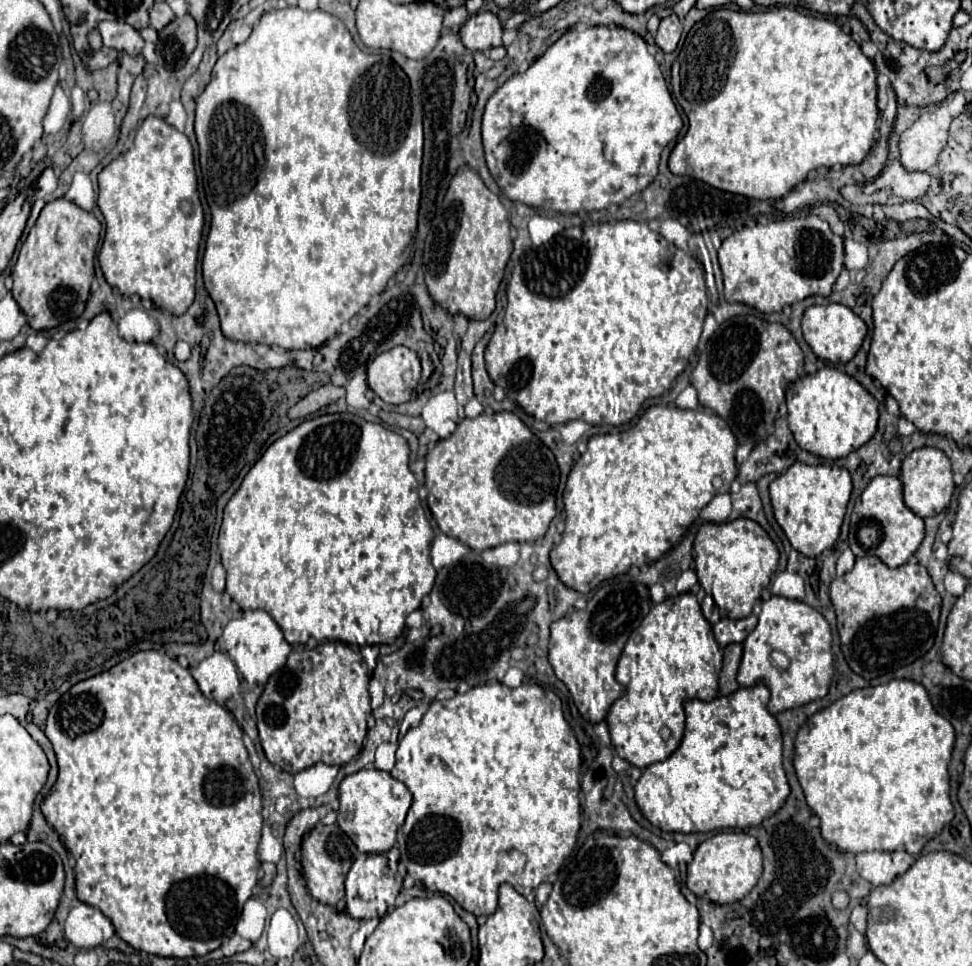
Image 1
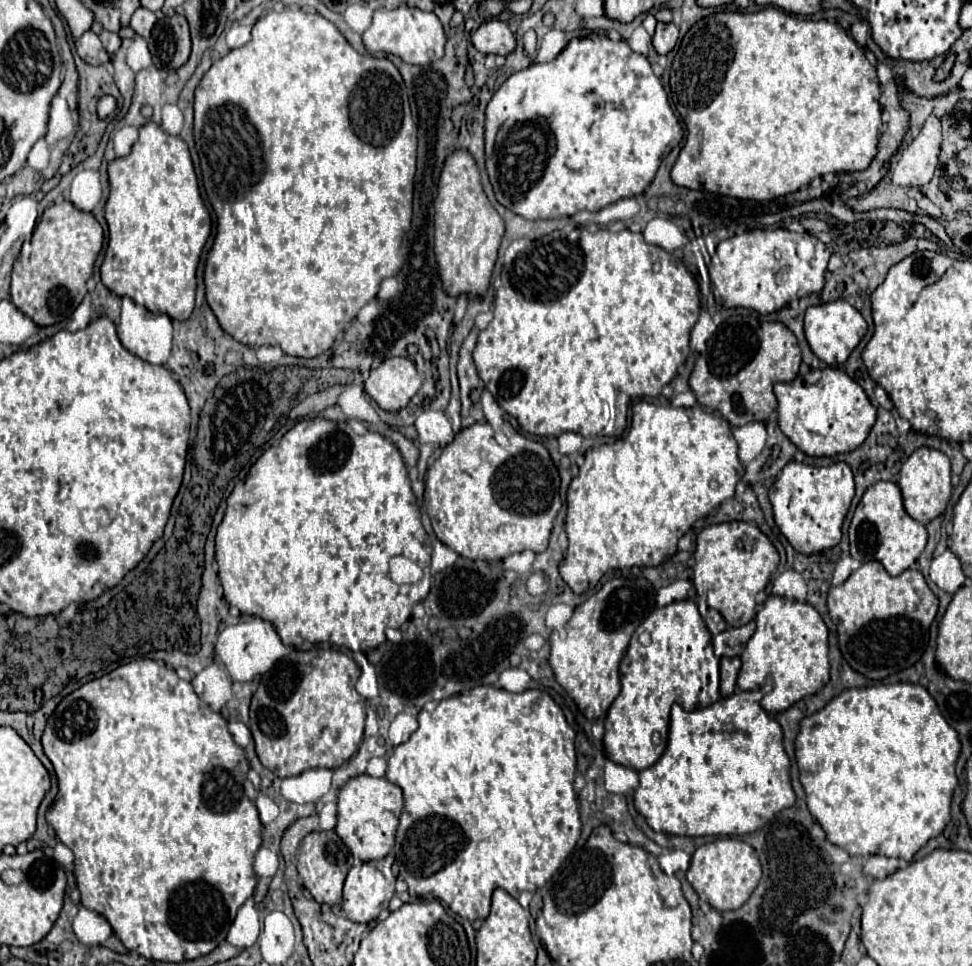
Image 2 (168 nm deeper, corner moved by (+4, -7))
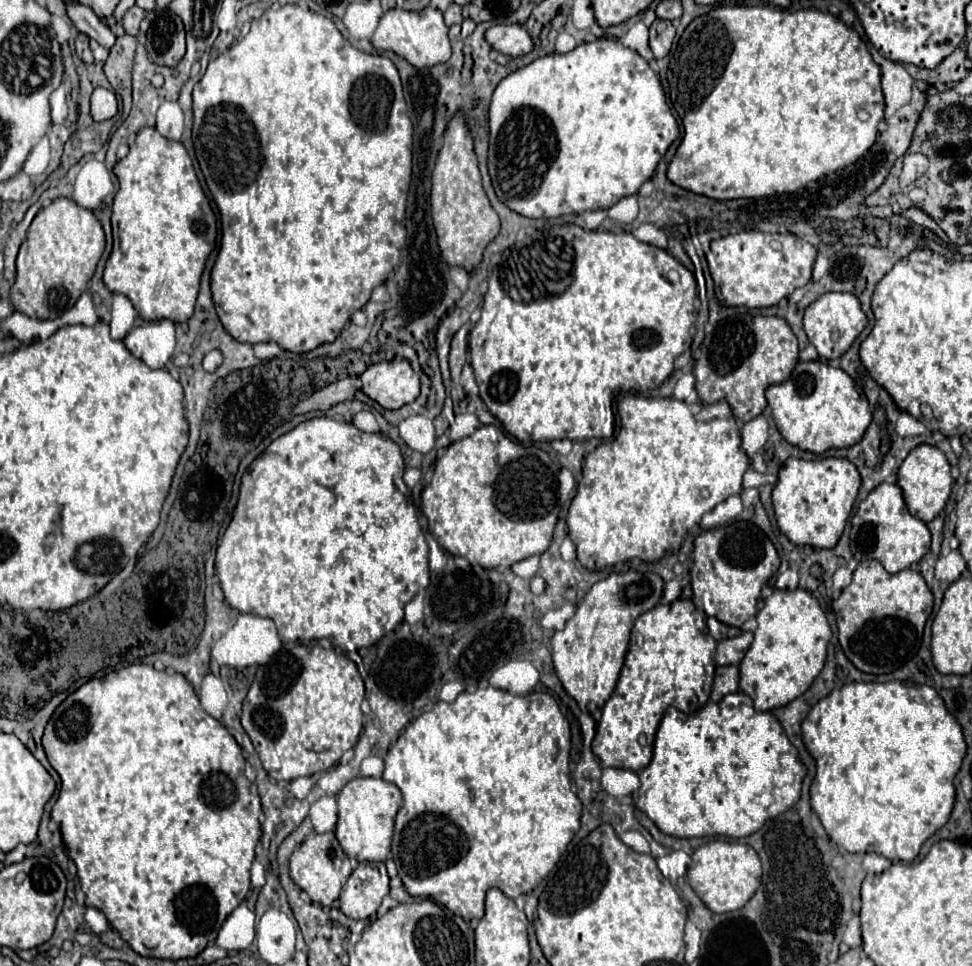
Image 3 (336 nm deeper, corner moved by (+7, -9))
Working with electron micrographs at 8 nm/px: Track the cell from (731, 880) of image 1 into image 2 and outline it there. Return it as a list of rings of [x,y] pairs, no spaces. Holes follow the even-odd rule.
[[[716,838],[714,842],[696,848],[686,872],[686,878],[696,894],[718,912],[740,908],[754,892],[760,876],[762,868],[756,850],[738,838]]]

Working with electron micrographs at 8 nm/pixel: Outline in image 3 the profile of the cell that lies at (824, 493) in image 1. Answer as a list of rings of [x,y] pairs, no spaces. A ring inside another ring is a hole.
[[[789,458],[779,468],[779,480],[773,488],[773,508],[779,530],[799,546],[833,548],[843,534],[853,502],[861,488],[861,476],[847,458],[803,460]]]

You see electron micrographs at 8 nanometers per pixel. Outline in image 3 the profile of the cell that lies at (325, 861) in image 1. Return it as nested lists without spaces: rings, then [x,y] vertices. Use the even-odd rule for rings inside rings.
[[[311,832],[303,844],[299,848],[295,848],[295,852],[291,854],[289,860],[289,868],[291,868],[291,880],[309,894],[309,898],[321,906],[331,906],[341,892],[341,886],[345,884],[345,880],[351,874],[351,862],[347,858],[347,854],[341,850],[337,838],[333,832],[325,832],[325,834],[315,834]]]

